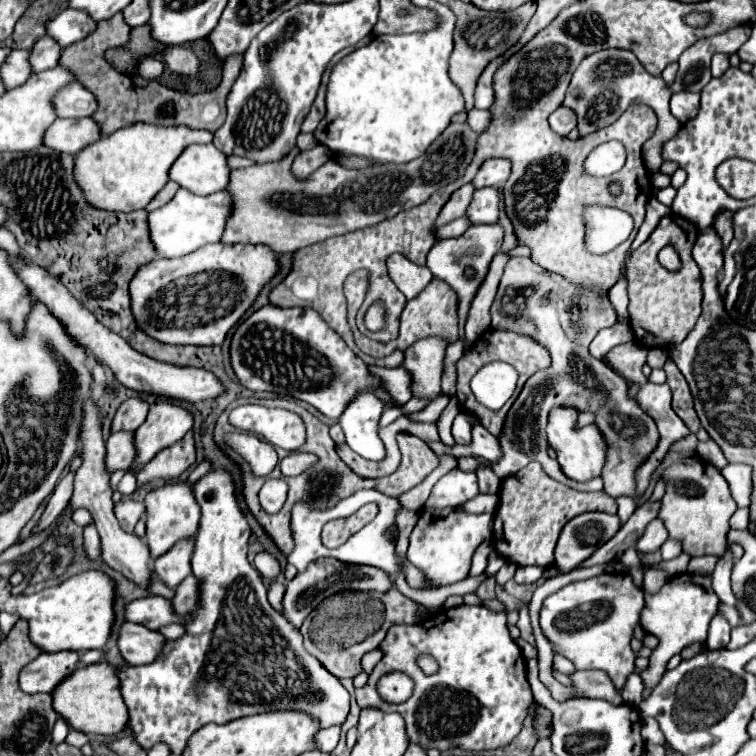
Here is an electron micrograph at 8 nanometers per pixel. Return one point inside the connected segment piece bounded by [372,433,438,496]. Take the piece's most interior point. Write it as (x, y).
(418, 460)

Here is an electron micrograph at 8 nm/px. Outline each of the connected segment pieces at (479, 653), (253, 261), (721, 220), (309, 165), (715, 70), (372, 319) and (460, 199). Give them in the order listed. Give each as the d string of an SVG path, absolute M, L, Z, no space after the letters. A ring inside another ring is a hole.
M462 604L458 608L440 610L438 614L432 614L430 618L412 626L394 624L386 634L386 640L380 644L380 650L384 652L382 660L374 666L368 684L356 690L358 706L380 708L382 712L398 712L406 720L406 732L410 742L416 742L426 750L438 748L440 752L444 752L448 748L462 748L470 752L482 752L508 746L522 730L524 718L528 716L528 710L534 704L534 696L526 680L526 660L516 642L510 638L504 616L504 610L496 612L486 606ZM420 654L430 654L438 662L440 668L436 674L428 676L420 670L416 662ZM390 670L402 670L416 680L414 694L404 704L386 704L376 698L376 674L386 674Z
M206 244L192 254L180 258L156 258L142 266L130 282L132 312L138 326L152 338L164 344L196 344L214 346L224 344L228 334L244 318L248 308L256 302L262 288L278 274L278 256L264 244Z
M720 212L720 216L714 222L714 228L716 228L716 232L720 234L720 238L724 242L724 248L734 238L734 232L732 232L732 216L734 216L734 212Z
M316 146L312 150L300 152L292 164L292 172L298 178L308 178L320 164L328 162L332 158L332 152L328 152L328 148L324 146Z
M714 54L712 56L712 76L722 76L730 66L730 54Z
M376 300L366 312L366 328L372 332L380 332L386 328L386 308L382 300Z
M468 184L466 188L456 190L456 192L452 194L450 202L445 204L440 211L440 214L435 221L435 227L439 228L455 219L465 216L468 204L472 202L474 190L476 190L476 188L472 188L472 184Z

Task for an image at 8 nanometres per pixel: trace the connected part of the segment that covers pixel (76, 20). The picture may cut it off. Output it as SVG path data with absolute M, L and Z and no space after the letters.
M68 8L48 22L46 34L52 36L60 46L70 46L90 36L96 30L96 26L98 24L96 20L92 20L92 16L84 16L84 12L76 12L74 8Z

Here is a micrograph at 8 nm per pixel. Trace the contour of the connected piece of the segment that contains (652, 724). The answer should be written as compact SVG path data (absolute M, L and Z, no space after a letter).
M648 720L648 724L642 726L642 738L646 744L662 744L664 742L664 734L660 732L656 720Z

